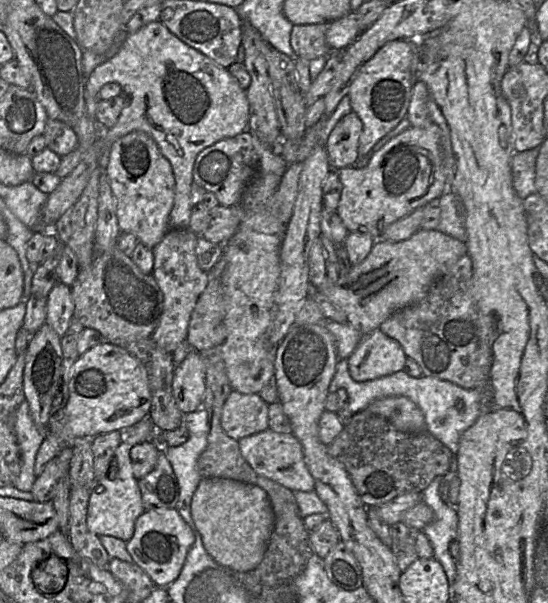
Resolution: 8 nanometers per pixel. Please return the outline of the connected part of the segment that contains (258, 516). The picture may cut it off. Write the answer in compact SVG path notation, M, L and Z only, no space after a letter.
M202 478L192 497L191 516L205 550L216 563L248 572L262 561L274 527L272 505L262 488L232 479Z

